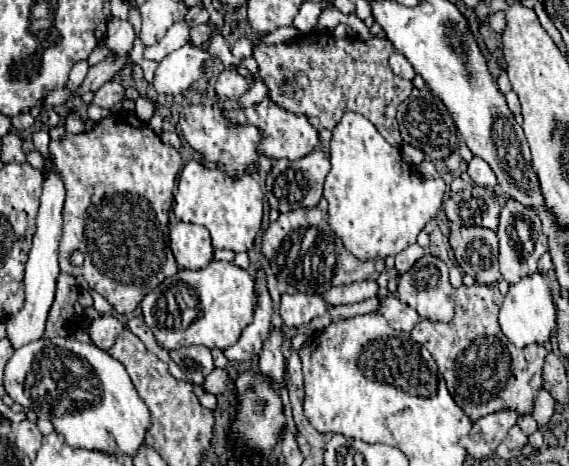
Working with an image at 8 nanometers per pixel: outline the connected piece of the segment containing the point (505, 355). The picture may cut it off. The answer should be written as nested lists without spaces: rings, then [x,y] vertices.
[[[474,283],[472,287],[462,285],[456,291],[456,315],[450,323],[436,323],[436,321],[422,319],[412,329],[414,341],[422,343],[432,353],[432,357],[436,357],[438,369],[448,385],[452,399],[456,401],[458,407],[462,407],[462,411],[470,417],[470,421],[478,421],[484,415],[504,411],[504,409],[516,411],[520,415],[532,413],[534,399],[542,389],[542,367],[548,351],[542,345],[528,345],[526,349],[516,349],[514,345],[510,345],[510,341],[506,341],[504,333],[500,331],[498,311],[500,311],[498,287],[482,285],[482,283]]]

